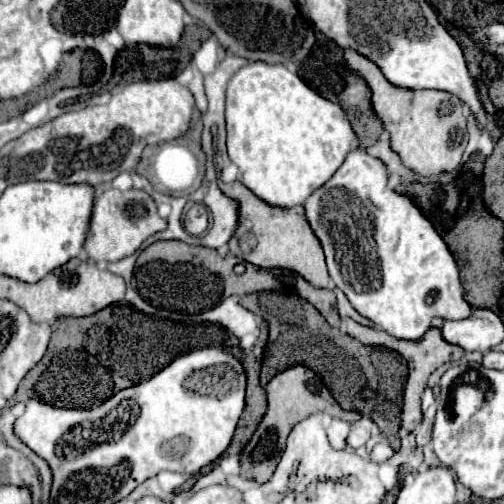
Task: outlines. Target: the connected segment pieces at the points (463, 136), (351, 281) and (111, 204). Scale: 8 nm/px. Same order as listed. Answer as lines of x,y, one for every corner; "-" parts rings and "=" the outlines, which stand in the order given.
350,49
344,51
346,67
358,73
372,91
372,109
382,121
384,129
390,133
390,149
398,153
404,167
412,169
422,177
450,173
460,165
462,153
468,143
466,131
466,109
458,97
440,91
416,91
408,93
408,89
396,89
384,81
384,75
372,61
364,61
358,53
=
354,149
332,179
304,201
304,213
324,249
330,279
344,291
350,305
362,317
382,327
388,335
418,341
430,329
430,321
434,317
450,321
468,319
472,315
472,307
464,301
460,269
442,237
412,203
412,199
390,191
386,183
386,167
366,151
=
104,189
96,195
94,199
94,209
92,209
92,219
88,227
88,237
84,241
84,251
88,253
90,259
94,261
120,261
128,255
132,255
150,235
162,231
166,227
166,221
158,217
156,213
156,203
152,197
144,191
128,189

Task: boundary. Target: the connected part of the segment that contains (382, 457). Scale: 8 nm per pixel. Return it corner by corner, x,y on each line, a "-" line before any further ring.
382,441
382,443
378,443
372,451
370,451
370,459
374,461
374,463
382,463
382,461
386,461
388,457
392,457
392,449
390,449
390,445
388,445
388,441

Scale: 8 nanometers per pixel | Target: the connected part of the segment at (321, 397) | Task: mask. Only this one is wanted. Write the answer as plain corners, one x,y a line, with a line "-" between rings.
294,365
288,367
286,371
278,373
276,377
272,377
266,385
266,393
268,393
268,409
266,415
262,417
258,429
254,431
254,435
250,437
250,441
246,443
242,455
240,455
240,477
244,479
252,479
256,483
266,483
278,461
280,455
286,447
286,437
292,431
292,427
302,421
304,417
312,415
312,413
320,413
320,411
328,411
332,417
342,417
344,421
350,421
350,413
344,411
336,399
330,395
330,391
326,389
326,385
320,381
320,377
316,377
316,373
304,365

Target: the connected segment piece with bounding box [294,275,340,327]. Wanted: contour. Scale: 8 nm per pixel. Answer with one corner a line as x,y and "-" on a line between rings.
296,275
296,291
302,299
306,299
308,303
312,303
332,327
340,327
340,317
338,317
338,309
336,309
336,295
330,289
318,289
314,285
310,285
308,281
304,281
300,275

